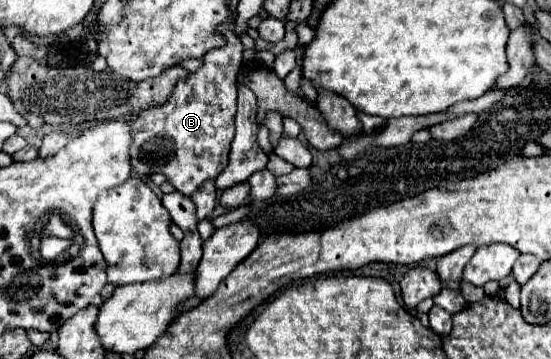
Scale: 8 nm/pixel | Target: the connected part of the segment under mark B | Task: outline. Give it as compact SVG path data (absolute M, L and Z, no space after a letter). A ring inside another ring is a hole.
M235 18L231 22L223 22L217 26L217 32L225 36L227 44L223 48L209 50L203 56L203 66L197 72L187 74L187 78L179 80L173 94L167 98L163 106L157 108L145 108L139 112L139 116L131 122L131 134L133 142L129 148L131 154L131 166L133 172L139 176L149 174L165 174L167 182L173 184L173 188L185 196L191 196L203 180L217 178L229 160L229 148L235 134L235 110L237 110L237 74L243 64L243 44L239 36L235 34Z

